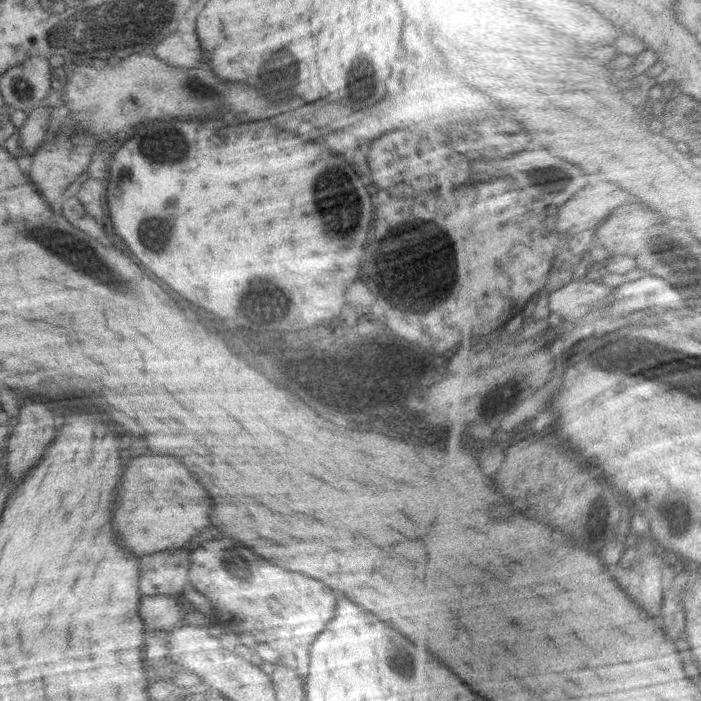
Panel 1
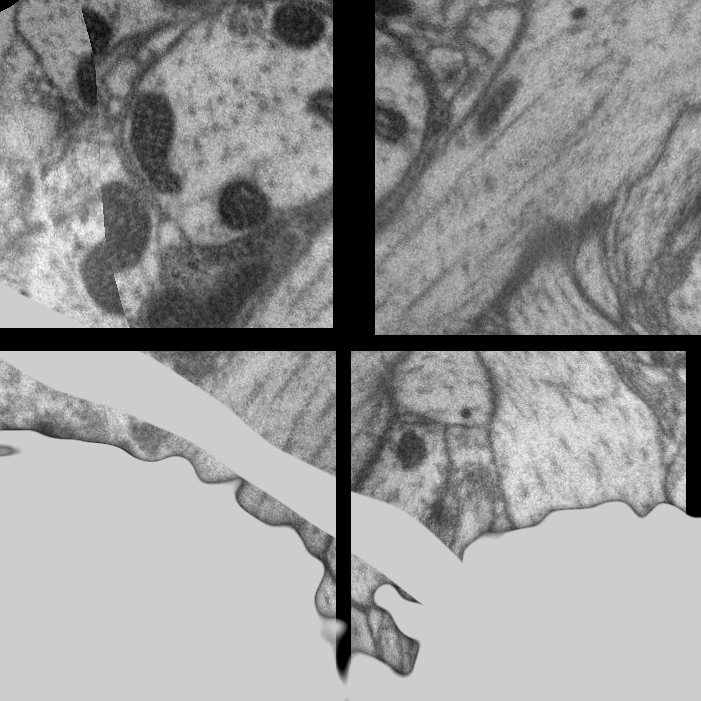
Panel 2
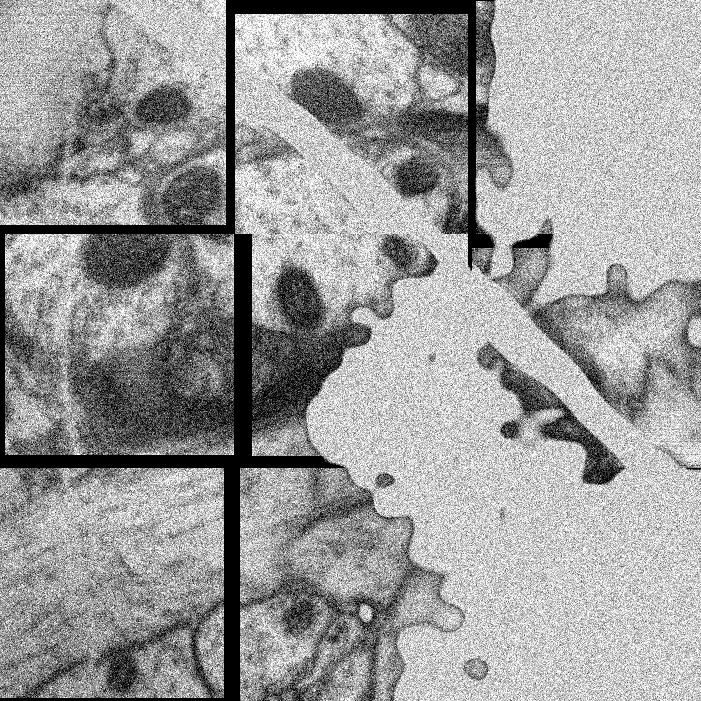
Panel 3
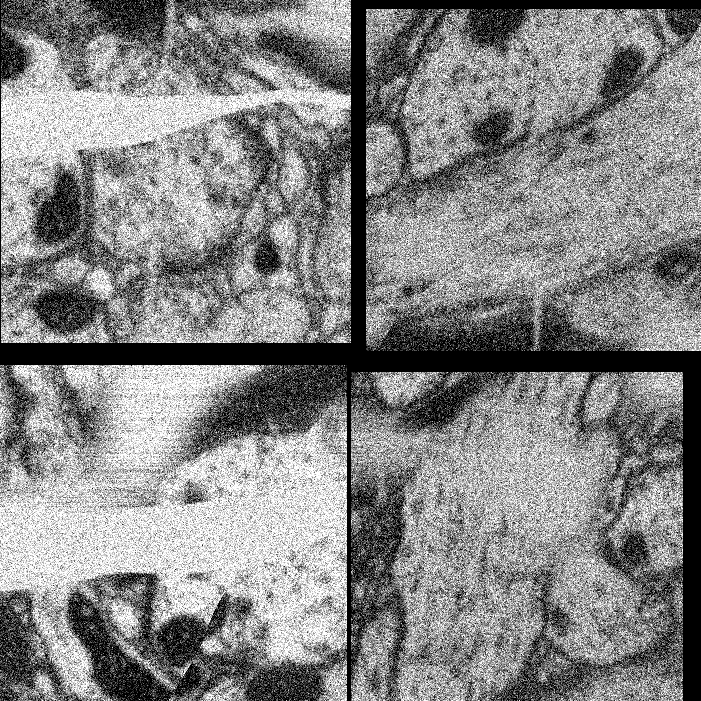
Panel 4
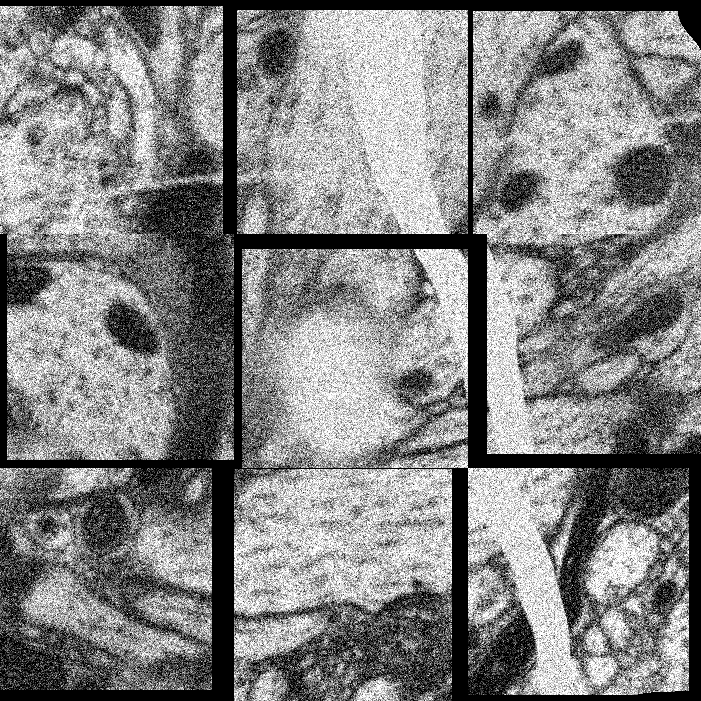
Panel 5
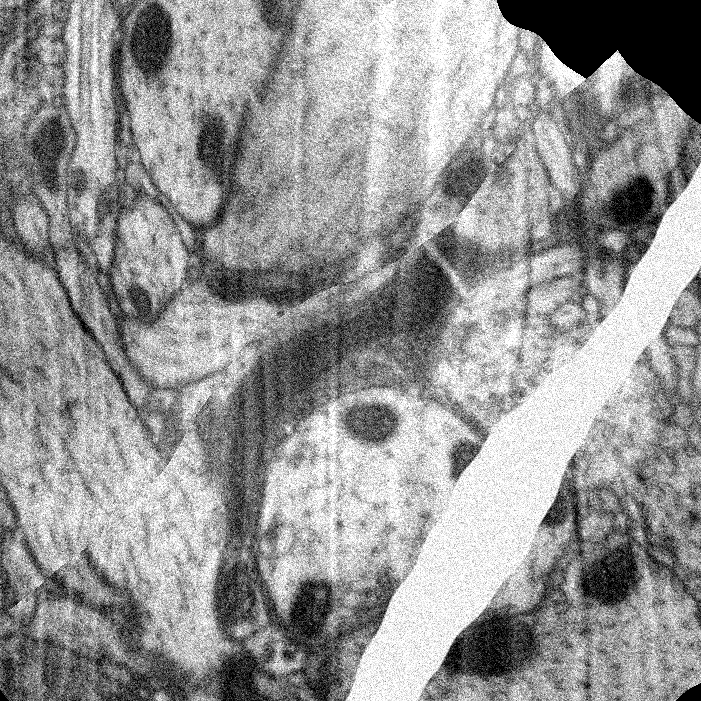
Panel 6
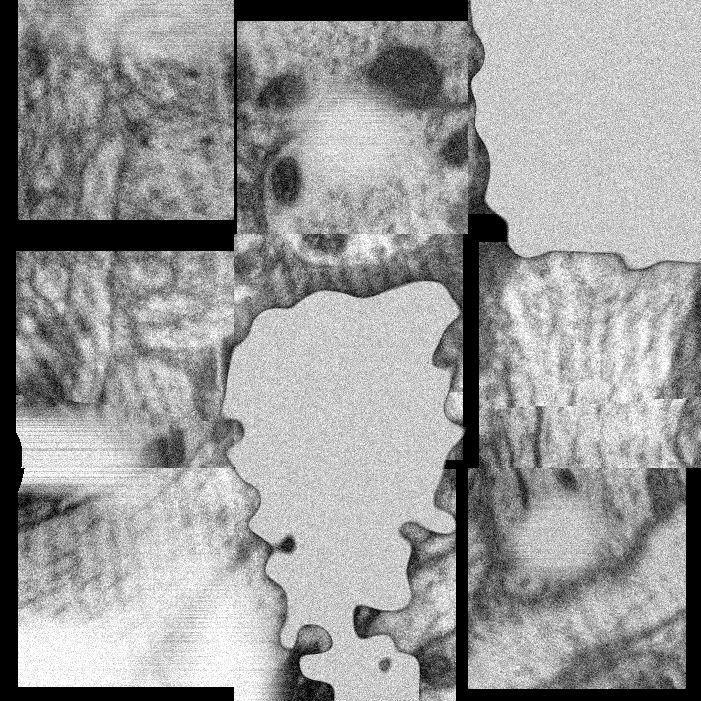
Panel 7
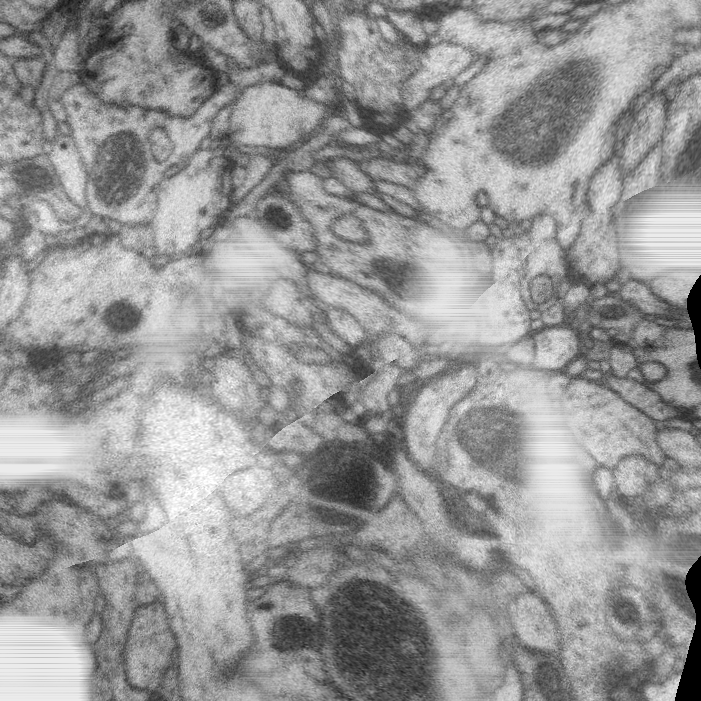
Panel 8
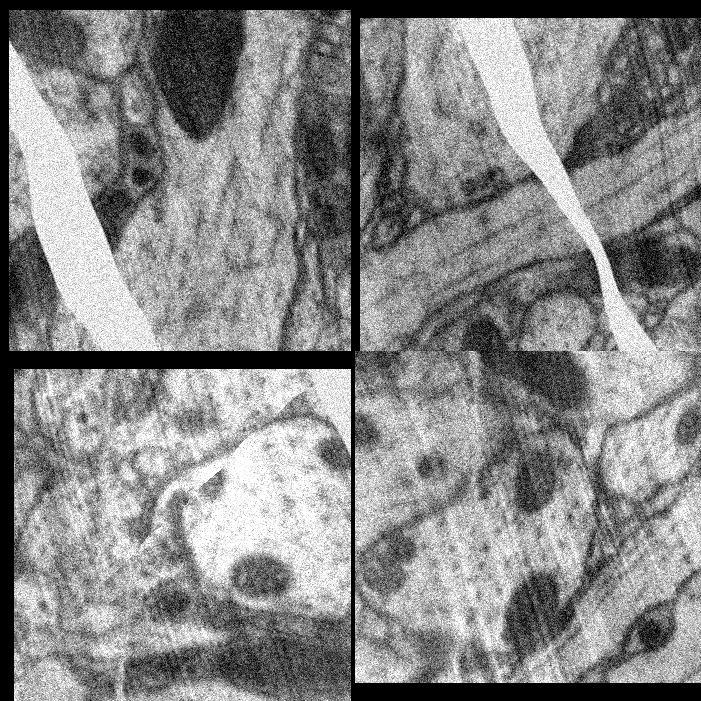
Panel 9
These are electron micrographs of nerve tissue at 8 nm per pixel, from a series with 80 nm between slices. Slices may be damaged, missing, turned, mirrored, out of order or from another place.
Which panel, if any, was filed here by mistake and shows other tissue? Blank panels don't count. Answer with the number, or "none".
8

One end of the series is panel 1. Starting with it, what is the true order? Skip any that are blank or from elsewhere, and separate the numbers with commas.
1, 2, 3, 4, 5, 6, 7, 9

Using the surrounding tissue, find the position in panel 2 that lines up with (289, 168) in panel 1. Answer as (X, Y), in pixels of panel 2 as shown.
(189, 70)

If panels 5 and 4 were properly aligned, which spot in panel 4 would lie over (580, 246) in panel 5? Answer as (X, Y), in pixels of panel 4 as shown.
(399, 113)

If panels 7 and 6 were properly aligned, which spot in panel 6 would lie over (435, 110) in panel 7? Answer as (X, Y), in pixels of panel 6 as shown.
(359, 609)

